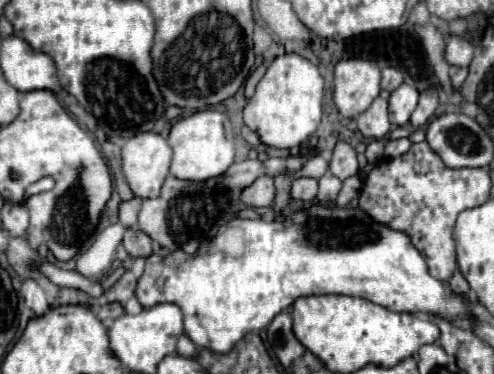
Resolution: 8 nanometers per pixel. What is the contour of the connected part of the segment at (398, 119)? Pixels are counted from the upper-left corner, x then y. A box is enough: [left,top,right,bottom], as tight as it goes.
[388,84,418,126]

